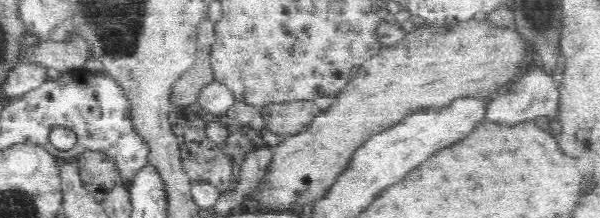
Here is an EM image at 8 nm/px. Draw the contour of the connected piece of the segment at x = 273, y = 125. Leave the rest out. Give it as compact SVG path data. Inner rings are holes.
M312 99L274 101L262 105L260 110L268 131L287 137L304 130L322 111Z

